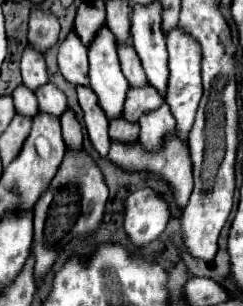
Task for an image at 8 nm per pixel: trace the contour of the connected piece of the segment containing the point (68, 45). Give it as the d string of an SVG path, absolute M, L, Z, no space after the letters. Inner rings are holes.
M73 30L59 44L59 70L71 84L87 84L87 46Z

